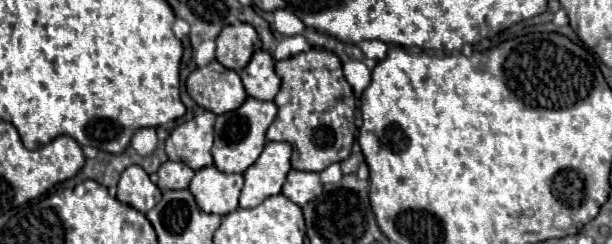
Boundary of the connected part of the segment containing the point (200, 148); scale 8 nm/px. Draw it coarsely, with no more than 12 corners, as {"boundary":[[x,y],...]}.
{"boundary":[[204,112],[166,140],[170,160],[212,164],[216,114]]}

